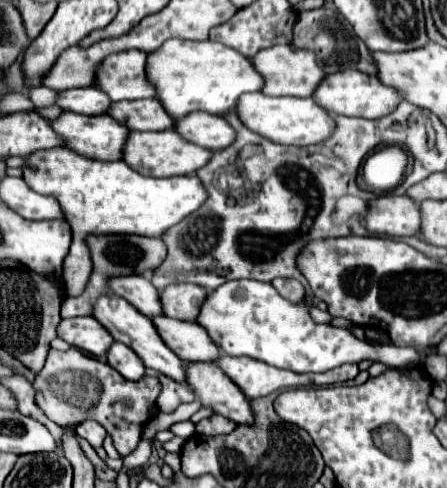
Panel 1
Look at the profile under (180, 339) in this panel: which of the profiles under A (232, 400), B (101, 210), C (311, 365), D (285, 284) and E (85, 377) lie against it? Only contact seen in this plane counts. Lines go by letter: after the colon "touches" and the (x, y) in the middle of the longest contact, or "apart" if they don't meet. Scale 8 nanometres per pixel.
A: touches (201, 363)
B: apart
C: touches (209, 336)
D: apart
E: apart

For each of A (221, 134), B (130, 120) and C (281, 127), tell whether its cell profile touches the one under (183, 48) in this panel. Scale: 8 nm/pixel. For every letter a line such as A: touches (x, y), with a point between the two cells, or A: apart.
A: touches (198, 112)
B: touches (166, 109)
C: touches (246, 93)

